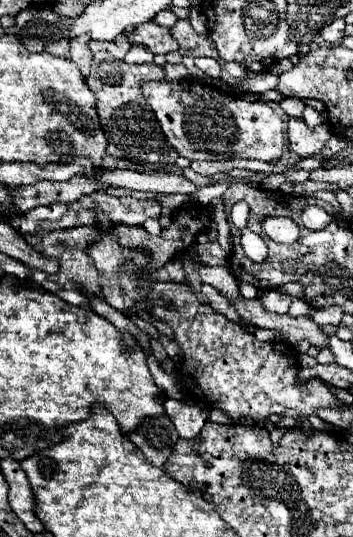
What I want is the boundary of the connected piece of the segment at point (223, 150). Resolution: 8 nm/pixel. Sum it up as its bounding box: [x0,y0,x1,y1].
[142,79,286,161]

